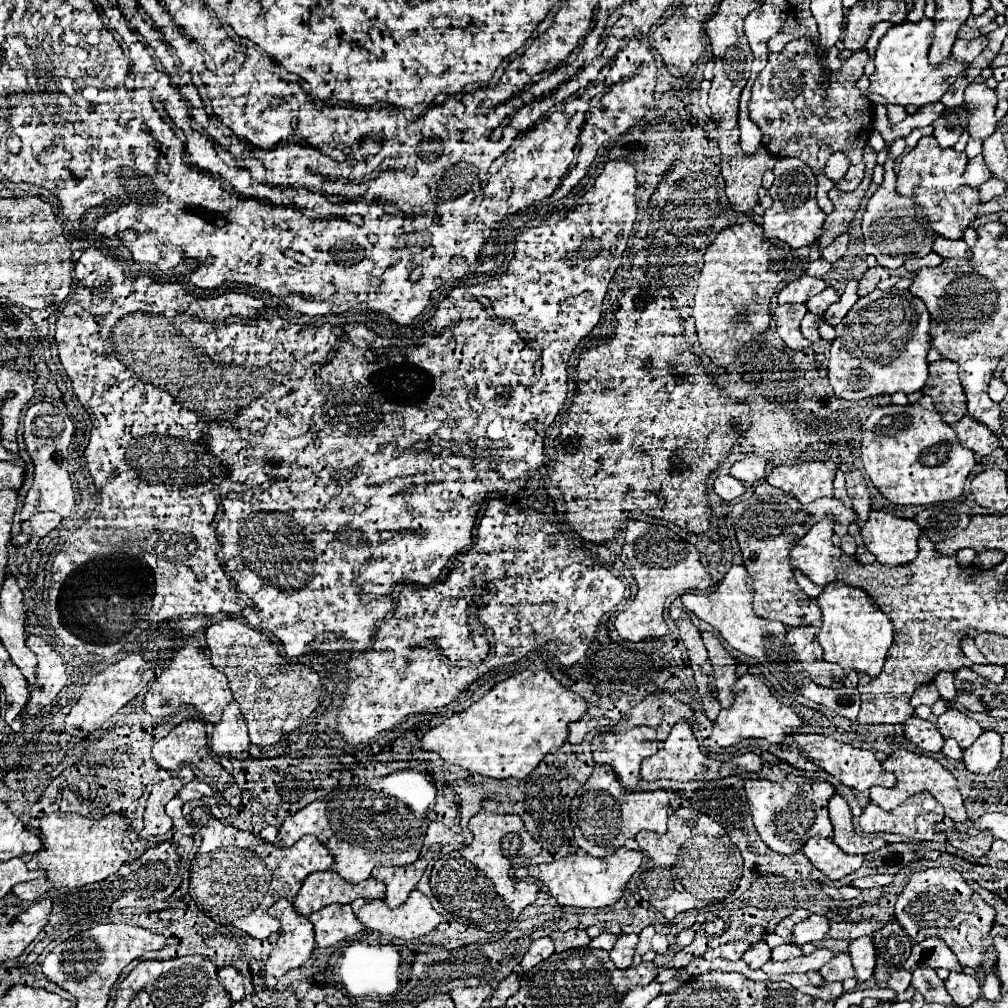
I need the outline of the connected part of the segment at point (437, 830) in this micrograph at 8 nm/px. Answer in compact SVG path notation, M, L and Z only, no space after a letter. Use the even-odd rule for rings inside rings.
M433 822L431 826L429 826L429 830L427 830L427 836L425 836L425 846L423 848L427 848L427 846L433 846L433 844L451 844L451 842L455 842L453 840L455 838L455 834L447 828L447 826L443 826L443 824L439 824L439 822Z

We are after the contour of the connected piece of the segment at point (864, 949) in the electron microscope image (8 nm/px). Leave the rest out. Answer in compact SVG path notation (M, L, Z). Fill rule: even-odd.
M861 936L857 940L853 940L849 944L849 956L853 962L853 968L857 972L855 980L867 982L869 978L873 978L873 968L875 968L875 948L869 936Z

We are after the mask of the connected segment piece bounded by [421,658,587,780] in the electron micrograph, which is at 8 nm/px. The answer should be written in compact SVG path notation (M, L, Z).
M537 658L527 670L499 682L467 710L453 714L445 724L427 730L421 748L437 752L445 762L457 764L471 774L489 778L525 778L537 764L567 742L567 724L579 720L587 710L581 696L563 688Z

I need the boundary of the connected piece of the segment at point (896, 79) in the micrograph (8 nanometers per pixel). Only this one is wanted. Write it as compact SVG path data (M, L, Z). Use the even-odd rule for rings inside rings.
M923 18L919 22L903 22L893 26L881 40L875 52L875 72L869 76L869 92L883 96L889 104L899 106L925 106L941 100L941 96L955 82L957 74L965 70L965 64L951 58L951 76L943 76L941 68L935 68L927 60L929 46L933 42L933 20Z

